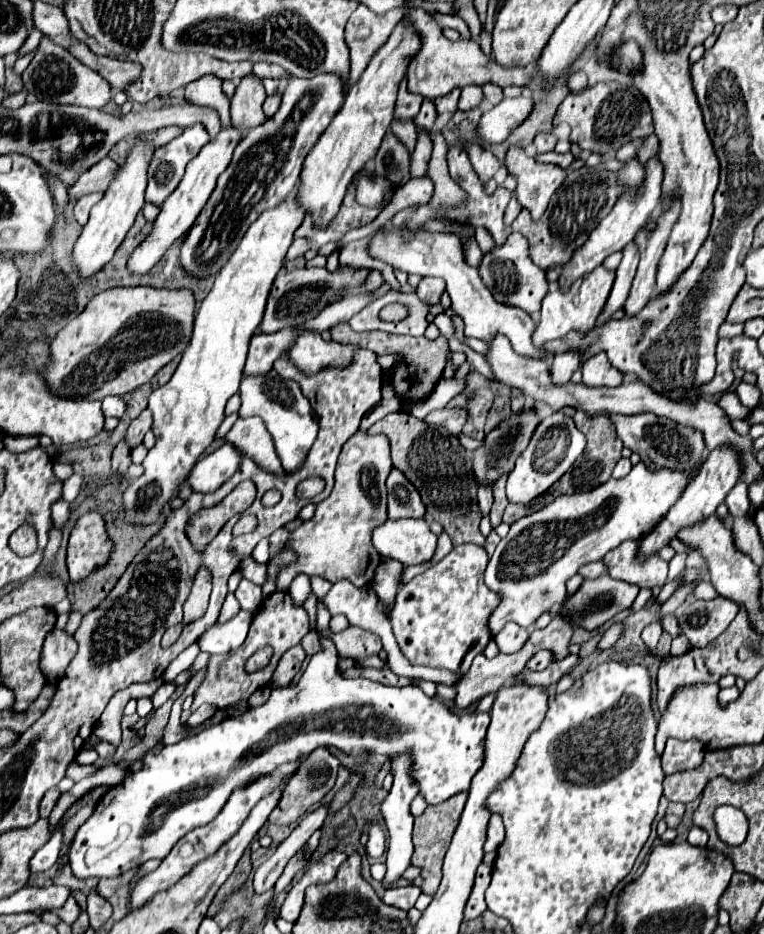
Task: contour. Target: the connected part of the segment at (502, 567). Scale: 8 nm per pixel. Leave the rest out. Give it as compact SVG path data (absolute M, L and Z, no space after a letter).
M639 463L631 469L631 473L625 479L609 479L607 483L587 493L561 495L543 509L533 511L527 517L515 521L507 537L501 539L501 543L497 545L485 571L487 587L499 595L499 605L491 613L487 623L489 635L495 637L507 621L519 623L521 627L531 627L535 619L547 611L547 607L559 607L559 603L563 603L563 599L567 597L565 581L573 577L581 565L603 559L607 551L621 545L625 539L641 539L643 535L647 535L659 523L659 519L667 515L671 505L677 503L691 479L691 475L667 469L647 469L643 463Z

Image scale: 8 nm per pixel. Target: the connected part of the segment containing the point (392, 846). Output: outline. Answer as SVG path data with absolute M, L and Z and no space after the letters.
M399 755L397 759L391 761L393 763L393 773L395 773L395 781L391 791L387 793L387 797L379 803L381 815L385 819L385 825L389 829L389 847L387 847L387 875L383 879L383 883L393 883L397 881L403 871L411 865L411 855L413 855L413 843L411 843L411 831L413 831L413 817L409 813L409 805L415 797L415 783L411 783L407 771L409 771L409 757L407 755Z

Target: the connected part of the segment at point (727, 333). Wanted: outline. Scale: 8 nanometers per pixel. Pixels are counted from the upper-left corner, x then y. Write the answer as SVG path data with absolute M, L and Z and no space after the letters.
M723 323L719 327L719 337L735 337L735 335L741 335L743 333L743 323Z

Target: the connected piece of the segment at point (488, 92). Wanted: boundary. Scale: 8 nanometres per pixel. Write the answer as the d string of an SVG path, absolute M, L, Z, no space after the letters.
M487 83L487 85L484 85L481 88L485 95L485 101L483 102L483 105L481 105L480 107L482 111L492 109L503 99L503 90L497 85Z

